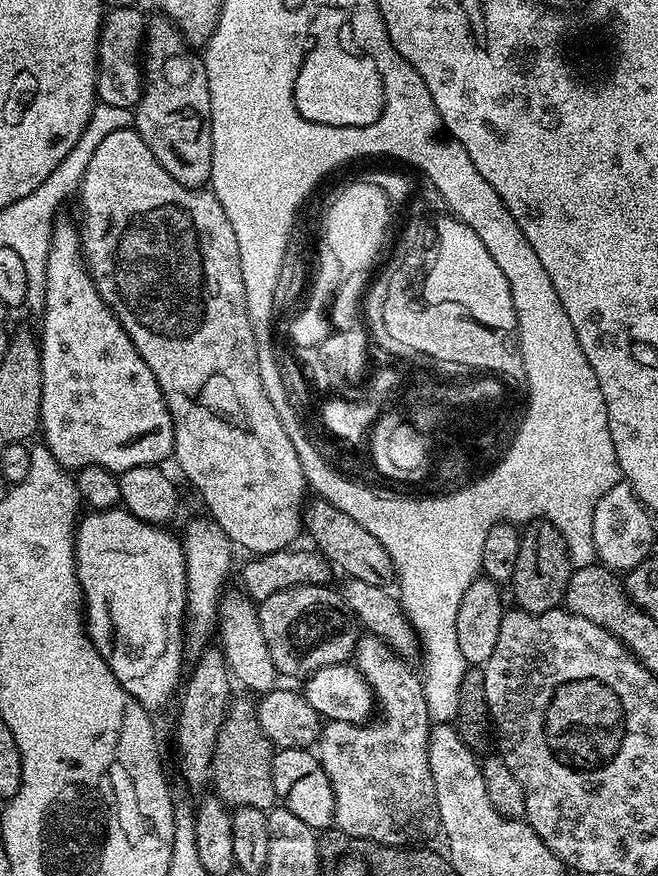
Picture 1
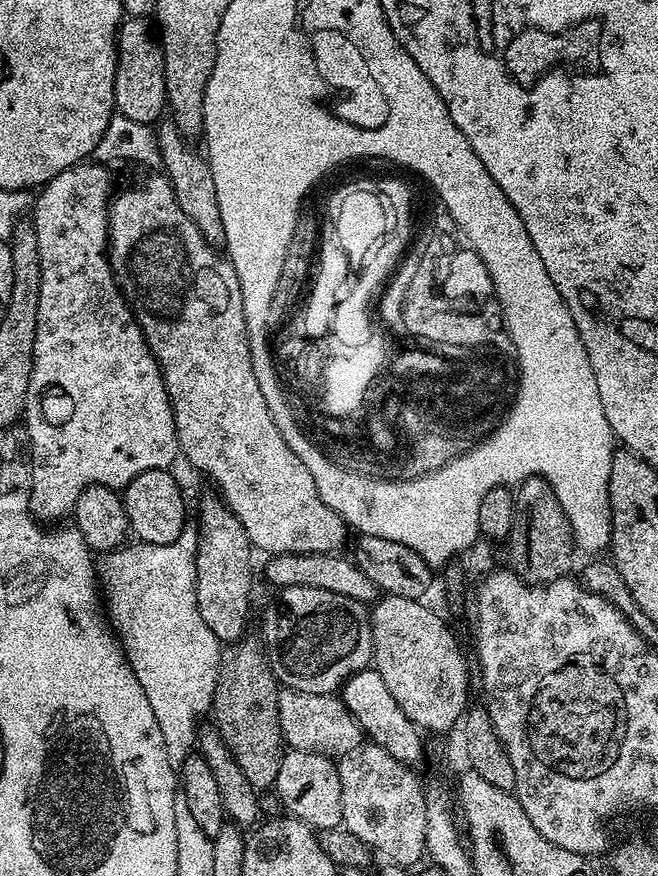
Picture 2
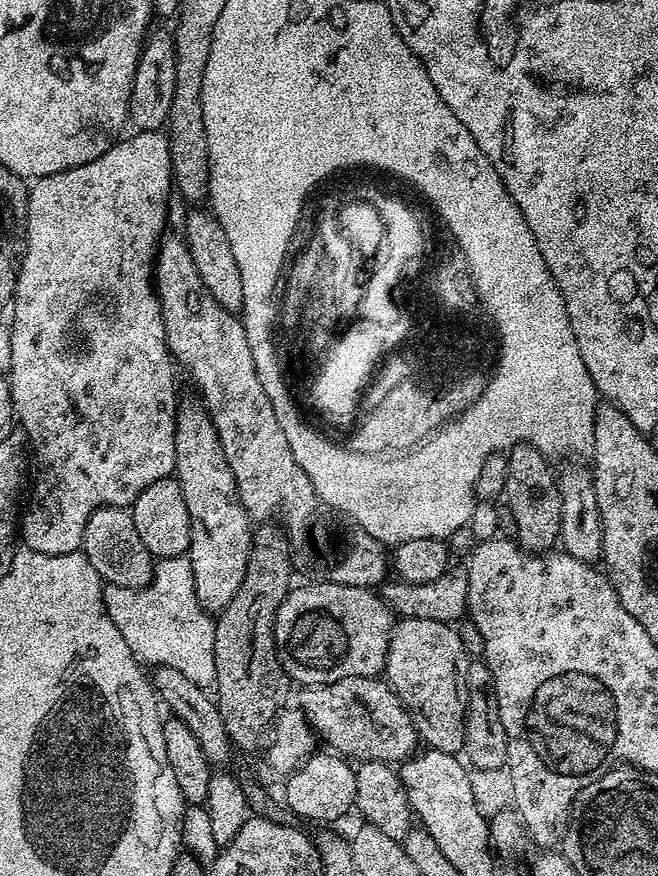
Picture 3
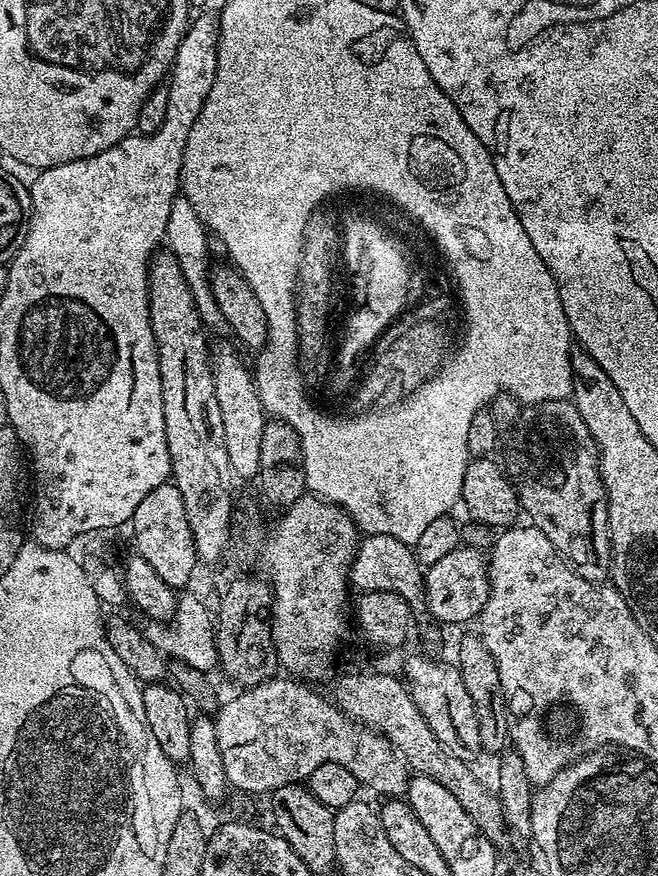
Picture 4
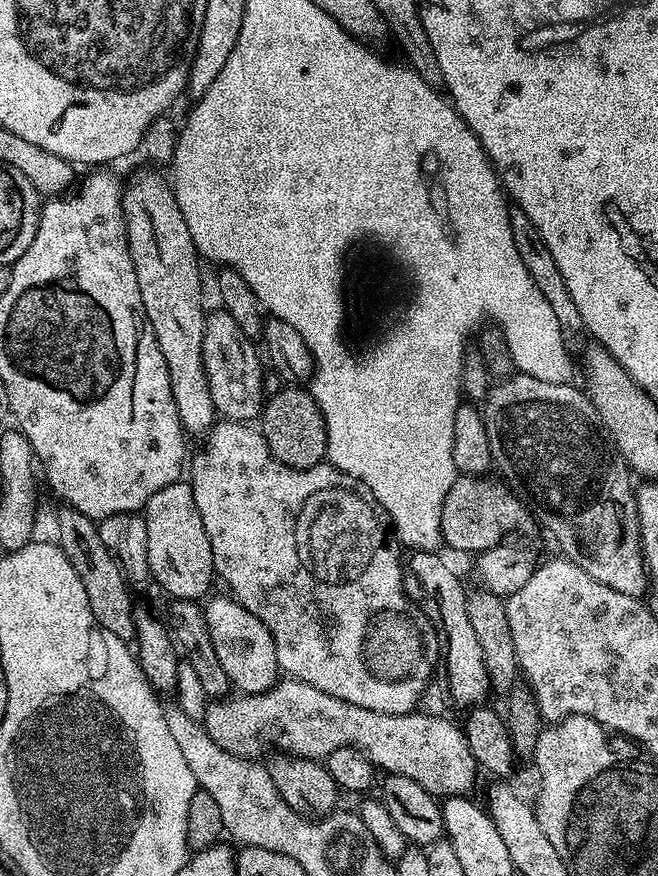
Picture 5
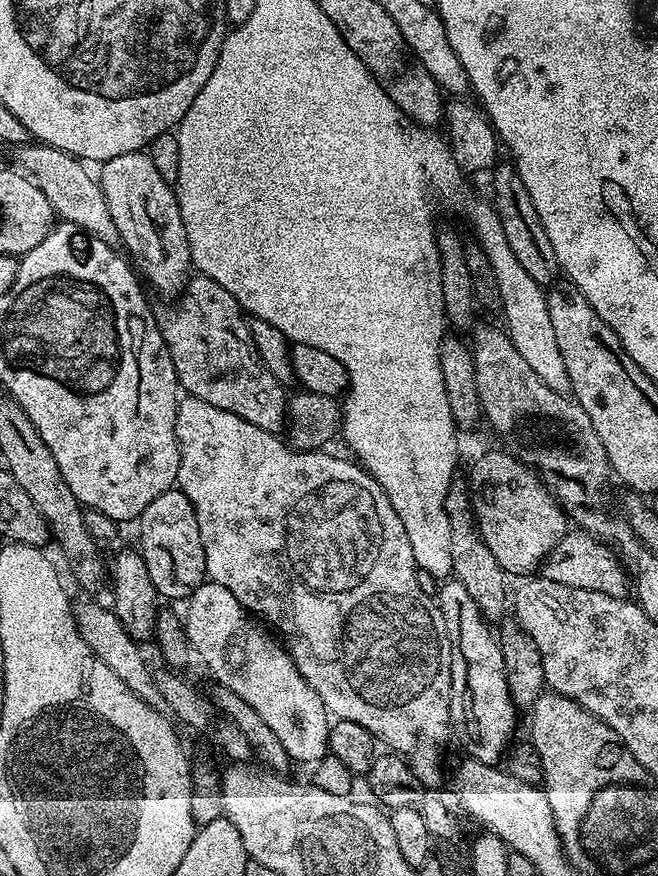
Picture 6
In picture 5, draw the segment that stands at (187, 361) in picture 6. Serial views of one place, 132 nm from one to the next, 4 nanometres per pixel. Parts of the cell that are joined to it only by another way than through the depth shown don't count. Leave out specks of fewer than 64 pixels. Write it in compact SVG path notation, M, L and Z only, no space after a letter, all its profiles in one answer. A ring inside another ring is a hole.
M217 311L207 313L202 338L202 362L212 405L225 420L252 422L261 415L266 401L264 372L256 357L256 344L240 332L228 312Z

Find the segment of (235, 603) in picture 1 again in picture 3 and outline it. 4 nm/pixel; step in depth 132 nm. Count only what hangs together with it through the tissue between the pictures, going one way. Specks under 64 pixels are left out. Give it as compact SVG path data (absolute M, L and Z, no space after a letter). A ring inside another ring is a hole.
M181 395L176 405L174 478L182 486L186 510L190 510L190 546L186 555L194 570L196 597L205 612L219 614L234 594L238 594L238 586L242 586L242 578L246 578L254 528L240 501L234 470L230 470L230 462L226 462L208 407L199 395L191 395Z

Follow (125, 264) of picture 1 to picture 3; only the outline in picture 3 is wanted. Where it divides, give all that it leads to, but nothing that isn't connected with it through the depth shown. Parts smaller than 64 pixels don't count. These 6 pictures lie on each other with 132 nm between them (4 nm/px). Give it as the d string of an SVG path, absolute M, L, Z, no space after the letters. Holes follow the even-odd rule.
M180 238L168 239L161 239L154 265L154 283L168 335L168 350L173 361L188 371L189 378L196 383L195 391L208 407L210 418L220 435L226 462L230 462L230 470L234 470L234 482L238 486L242 506L256 522L267 521L275 517L272 516L275 512L280 512L279 519L290 542L292 562L299 571L301 568L309 572L312 575L309 577L320 582L375 589L384 583L390 572L385 545L378 538L370 538L366 530L352 523L344 513L331 508L314 490L302 466L294 462L286 434L282 434L282 426L278 426L278 414L274 414L274 406L270 406L270 398L266 398L266 390L262 390L262 382L258 382L258 370L254 370L254 354L250 354L250 342L246 342L243 319L222 307L210 290L206 290L198 275L198 266L194 266L194 258L190 258L187 243Z

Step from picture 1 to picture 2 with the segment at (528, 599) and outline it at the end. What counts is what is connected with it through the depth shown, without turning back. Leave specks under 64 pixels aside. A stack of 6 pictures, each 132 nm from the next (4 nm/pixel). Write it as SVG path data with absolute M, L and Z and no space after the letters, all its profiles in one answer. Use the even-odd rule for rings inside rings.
M539 478L525 480L523 485L515 489L514 522L506 541L508 547L508 560L511 571L521 576L527 584L549 584L555 580L565 579L572 568L572 552L574 553L574 541L572 539L572 527L566 518L566 514L560 505L560 497L554 494L554 490L548 483Z

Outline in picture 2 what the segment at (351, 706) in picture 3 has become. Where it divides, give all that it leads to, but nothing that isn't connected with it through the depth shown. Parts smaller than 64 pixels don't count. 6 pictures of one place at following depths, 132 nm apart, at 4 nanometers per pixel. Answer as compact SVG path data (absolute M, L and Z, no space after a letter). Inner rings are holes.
M284 688L278 698L278 722L285 745L294 752L339 758L361 747L366 740L365 733L360 731L360 723L350 714L343 699L336 694L323 696Z

